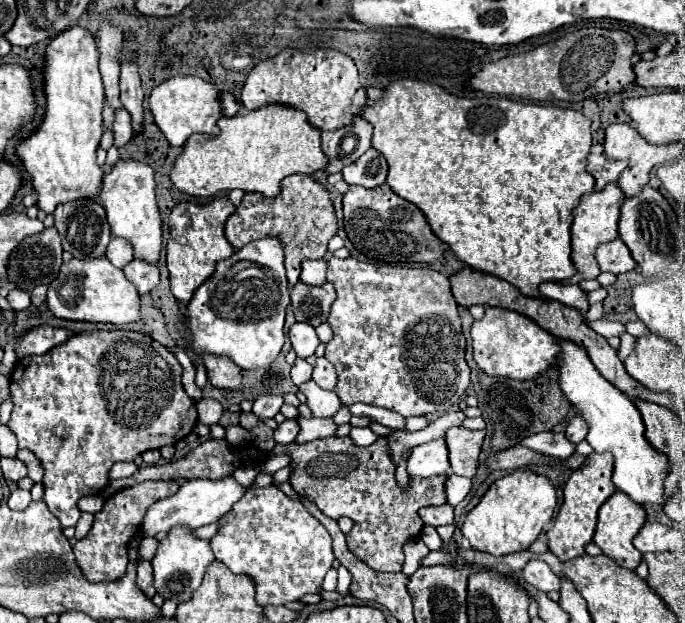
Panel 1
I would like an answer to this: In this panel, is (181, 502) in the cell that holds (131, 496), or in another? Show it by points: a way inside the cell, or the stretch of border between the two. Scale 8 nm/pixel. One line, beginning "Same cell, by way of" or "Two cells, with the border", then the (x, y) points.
Two cells, with the border (142, 536), (143, 522), (148, 509), (155, 502), (175, 495), (180, 488), (181, 482)

